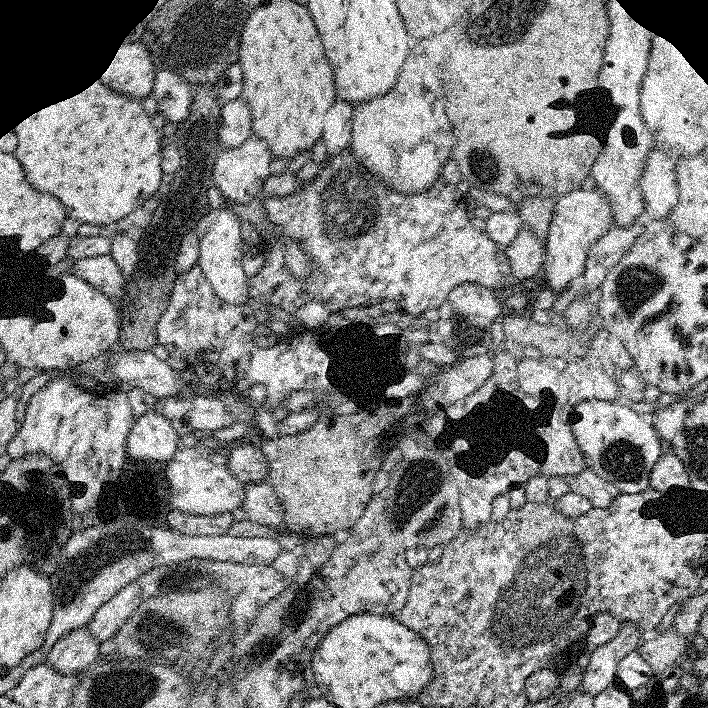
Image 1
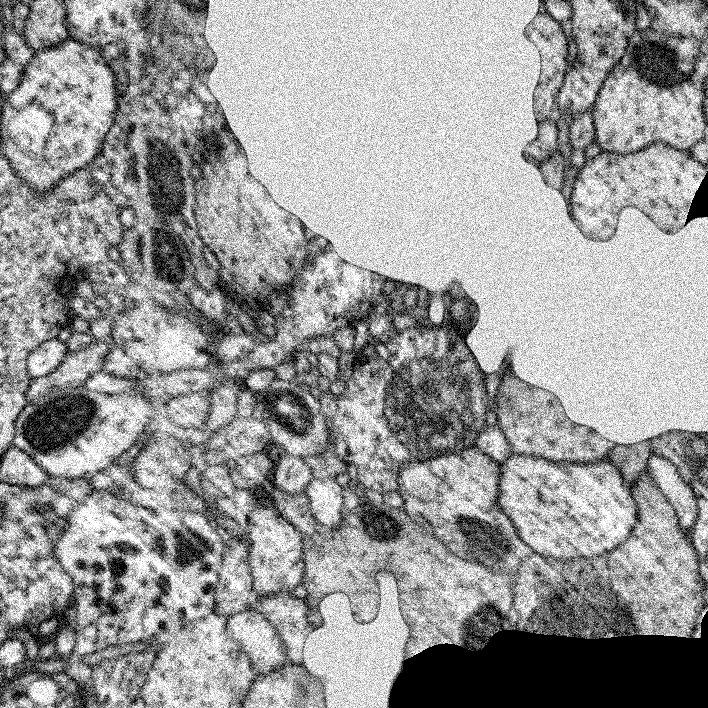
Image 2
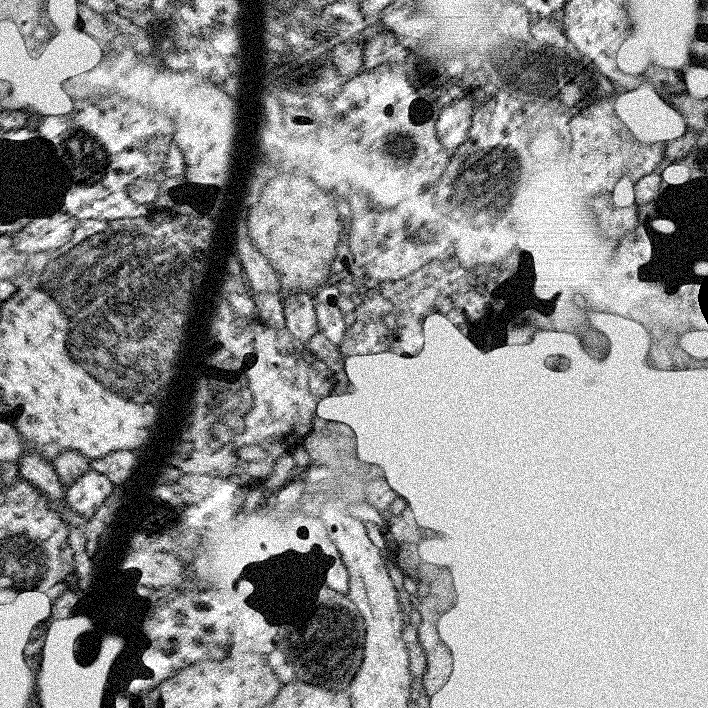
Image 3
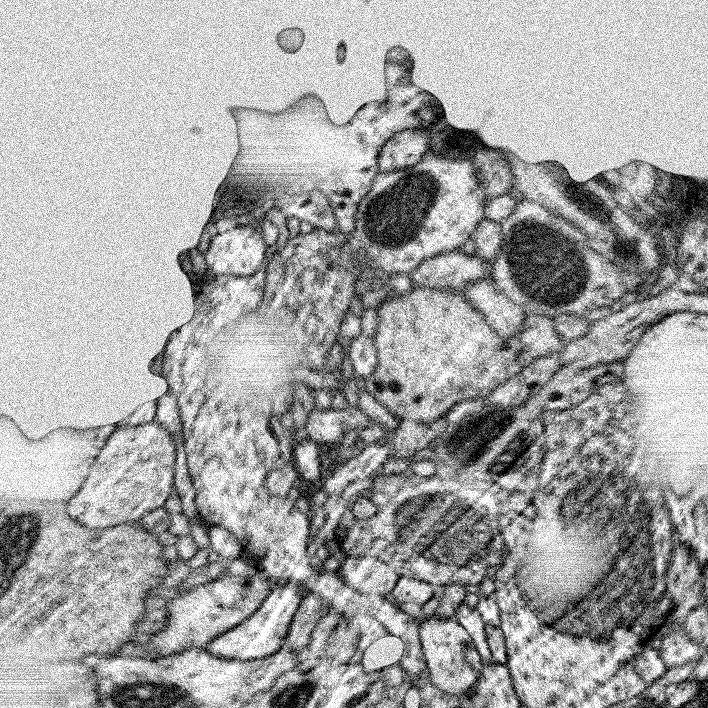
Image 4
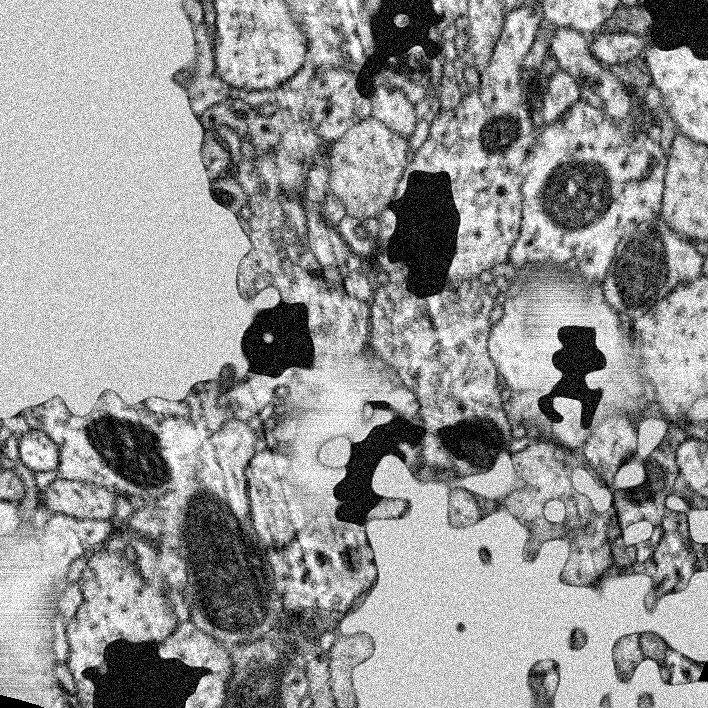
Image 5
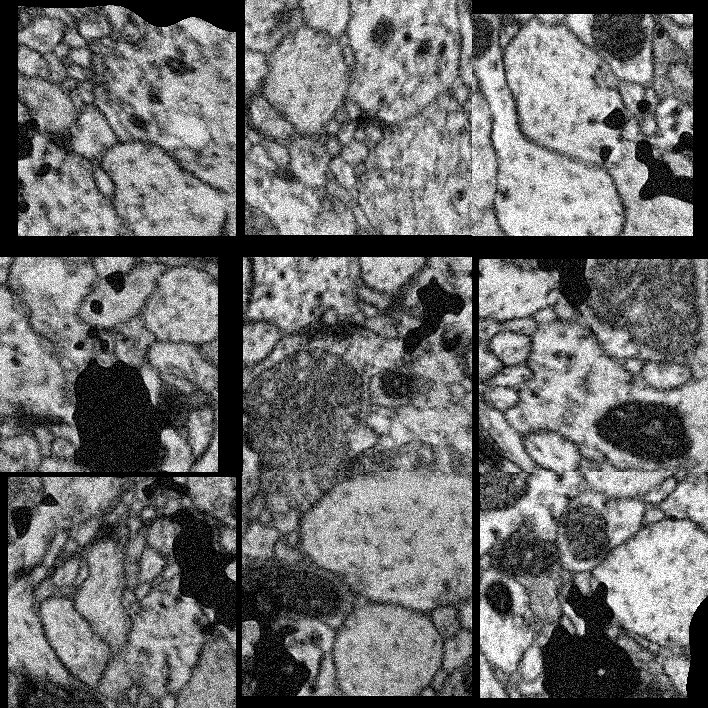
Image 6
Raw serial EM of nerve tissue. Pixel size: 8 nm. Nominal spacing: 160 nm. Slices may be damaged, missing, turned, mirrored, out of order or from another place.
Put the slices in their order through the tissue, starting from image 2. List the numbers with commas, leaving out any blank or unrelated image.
2, 1, 4, 3, 6, 5

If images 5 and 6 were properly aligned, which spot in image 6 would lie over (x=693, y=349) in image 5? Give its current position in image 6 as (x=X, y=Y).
(x=652, y=577)

